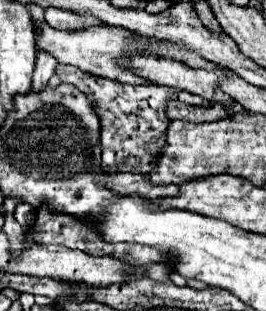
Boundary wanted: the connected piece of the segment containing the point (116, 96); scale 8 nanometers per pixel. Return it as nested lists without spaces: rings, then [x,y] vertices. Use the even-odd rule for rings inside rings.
[[[64,65],[58,69],[62,83],[74,83],[94,103],[102,121],[102,165],[104,173],[150,173],[166,145],[168,117],[164,113],[170,101],[168,87],[132,87],[114,79],[98,79],[78,67]]]

